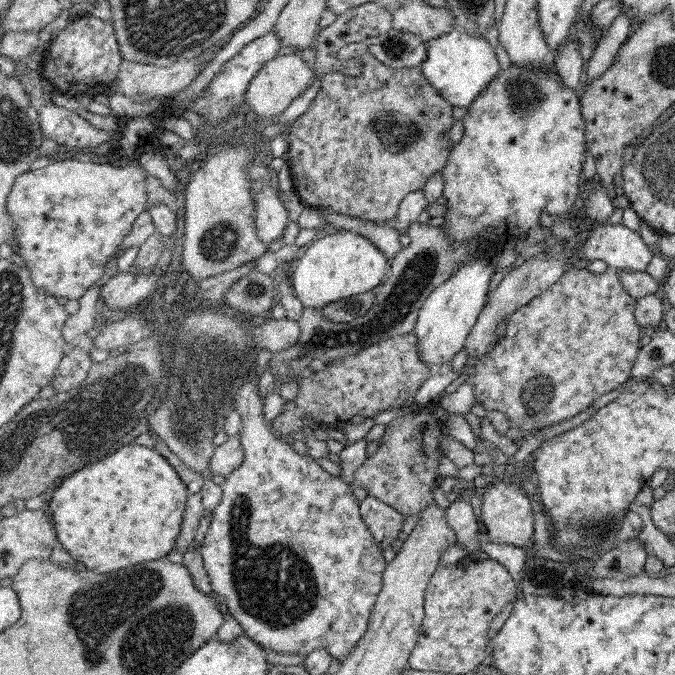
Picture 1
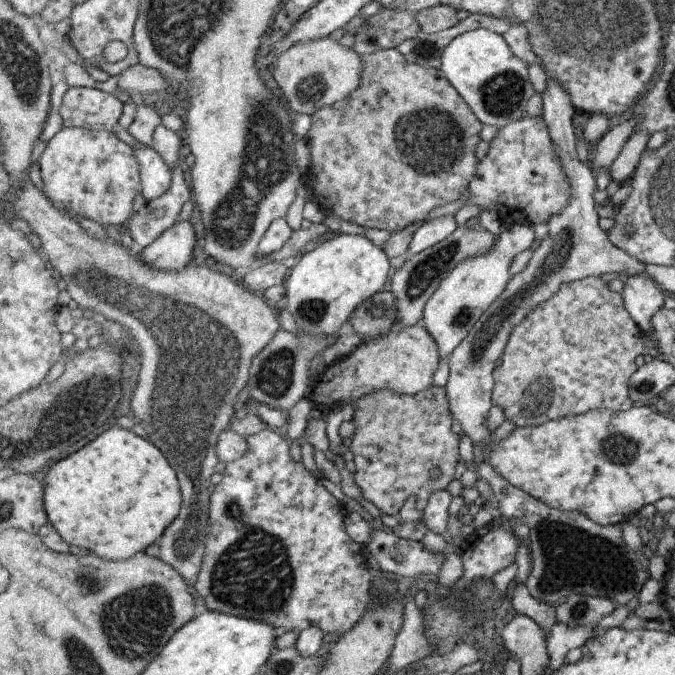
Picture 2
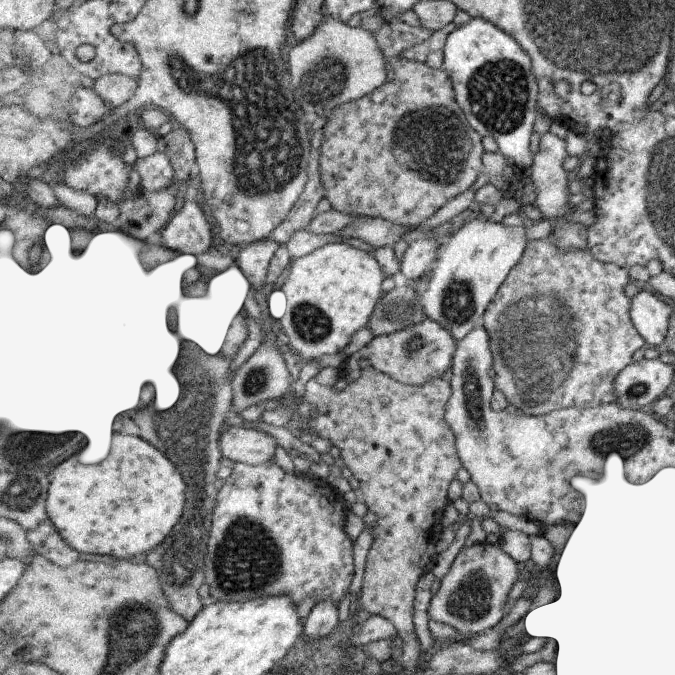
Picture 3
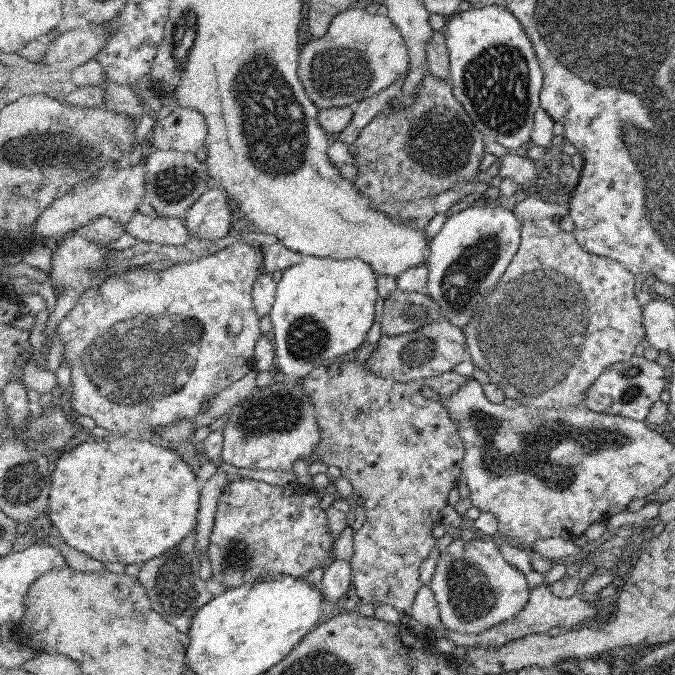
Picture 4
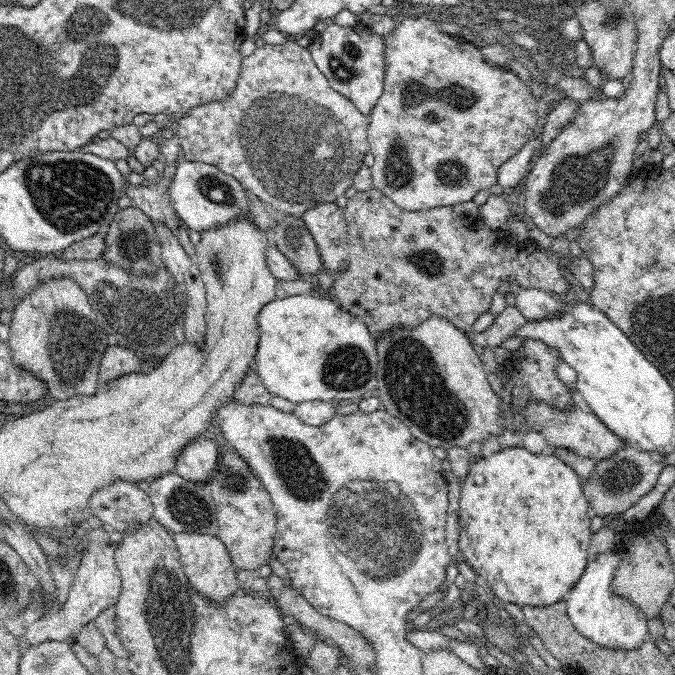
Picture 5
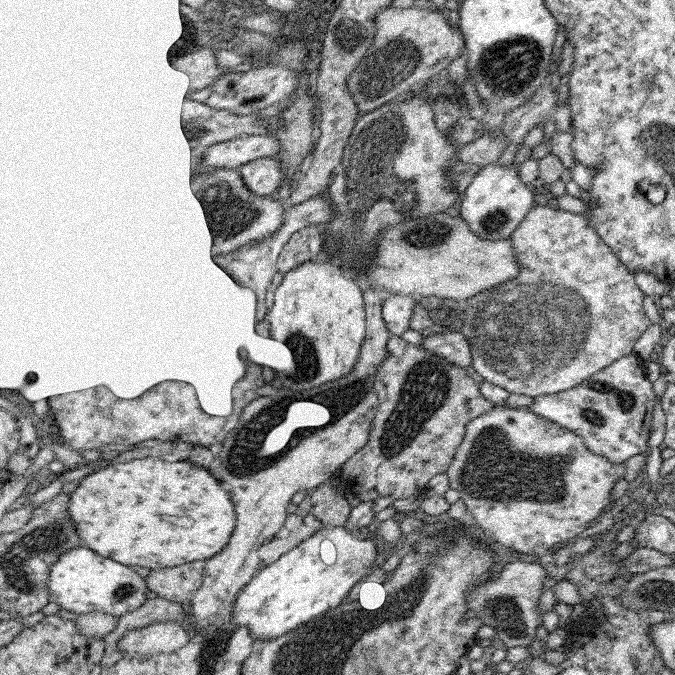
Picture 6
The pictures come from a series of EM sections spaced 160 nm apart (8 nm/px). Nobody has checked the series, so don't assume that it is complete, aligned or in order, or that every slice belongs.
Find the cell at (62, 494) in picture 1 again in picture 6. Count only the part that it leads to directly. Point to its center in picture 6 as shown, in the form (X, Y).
(152, 514)

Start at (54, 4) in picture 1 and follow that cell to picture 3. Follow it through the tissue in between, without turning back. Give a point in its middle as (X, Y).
(23, 2)

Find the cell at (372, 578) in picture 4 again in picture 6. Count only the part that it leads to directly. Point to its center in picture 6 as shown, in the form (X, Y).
(424, 401)

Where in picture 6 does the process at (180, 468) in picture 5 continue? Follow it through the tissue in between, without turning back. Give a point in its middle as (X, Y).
(264, 176)

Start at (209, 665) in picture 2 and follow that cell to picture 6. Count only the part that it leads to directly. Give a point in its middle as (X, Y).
(320, 574)

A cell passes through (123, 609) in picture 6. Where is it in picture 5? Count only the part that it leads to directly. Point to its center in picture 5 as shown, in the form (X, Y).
(592, 606)

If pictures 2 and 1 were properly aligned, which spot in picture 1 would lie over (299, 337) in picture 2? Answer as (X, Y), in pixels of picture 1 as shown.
(299, 340)

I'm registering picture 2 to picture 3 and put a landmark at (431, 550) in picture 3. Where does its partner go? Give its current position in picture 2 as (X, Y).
(431, 550)

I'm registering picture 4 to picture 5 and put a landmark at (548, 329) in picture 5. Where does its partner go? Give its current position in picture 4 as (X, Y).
(328, 551)

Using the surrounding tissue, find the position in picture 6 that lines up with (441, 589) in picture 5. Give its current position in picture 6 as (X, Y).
(67, 435)

